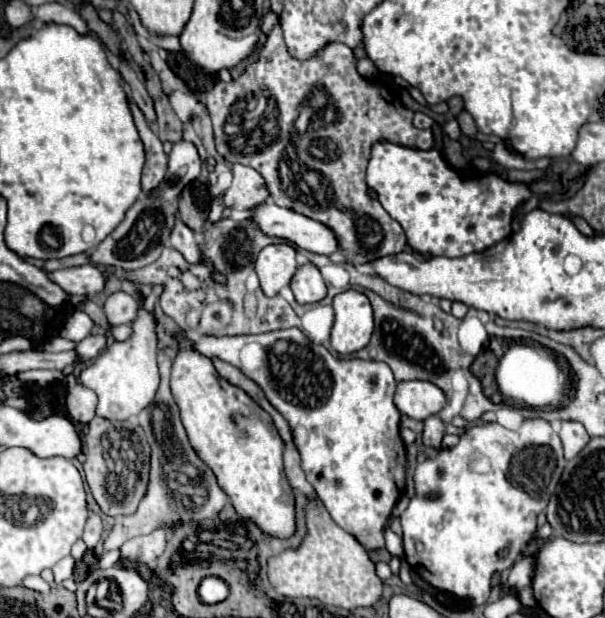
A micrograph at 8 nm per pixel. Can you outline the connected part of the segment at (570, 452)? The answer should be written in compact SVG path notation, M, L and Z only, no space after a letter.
M561 422L561 442L565 448L565 458L571 460L579 454L579 450L589 442L589 434L581 422Z

